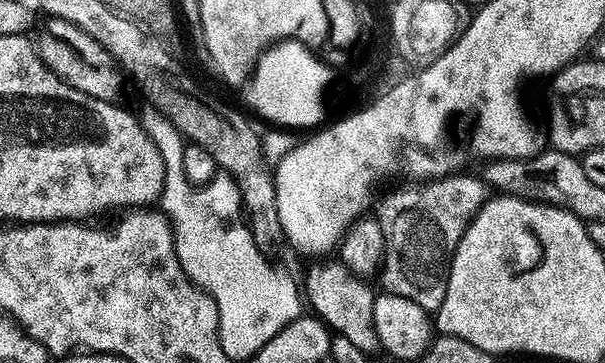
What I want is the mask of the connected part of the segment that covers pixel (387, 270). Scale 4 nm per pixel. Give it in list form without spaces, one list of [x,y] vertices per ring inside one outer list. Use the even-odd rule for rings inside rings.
[[[452,172],[440,178],[412,181],[412,186],[399,186],[389,191],[379,202],[377,217],[385,240],[381,263],[382,289],[388,294],[405,296],[405,300],[413,300],[413,304],[419,304],[429,312],[441,308],[441,300],[445,300],[447,271],[457,244],[475,213],[489,197],[488,187],[482,177],[475,175],[474,178],[471,174],[463,173]]]

